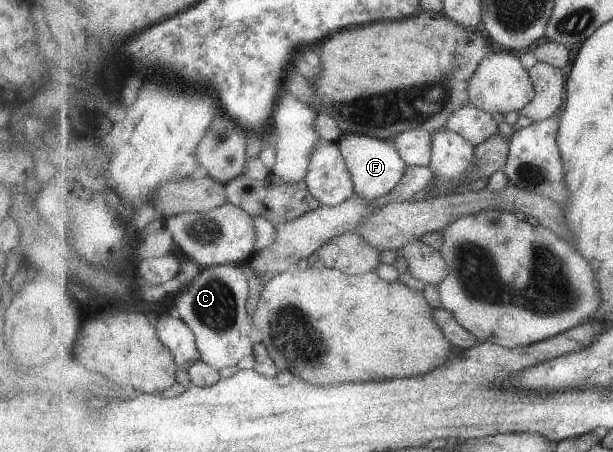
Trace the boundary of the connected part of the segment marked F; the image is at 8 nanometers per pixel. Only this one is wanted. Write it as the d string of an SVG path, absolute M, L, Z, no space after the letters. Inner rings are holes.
M343 132L338 139L340 151L344 155L348 169L353 175L356 194L364 199L385 200L400 183L404 174L405 160L398 150L390 147L387 139L375 138L366 134Z

